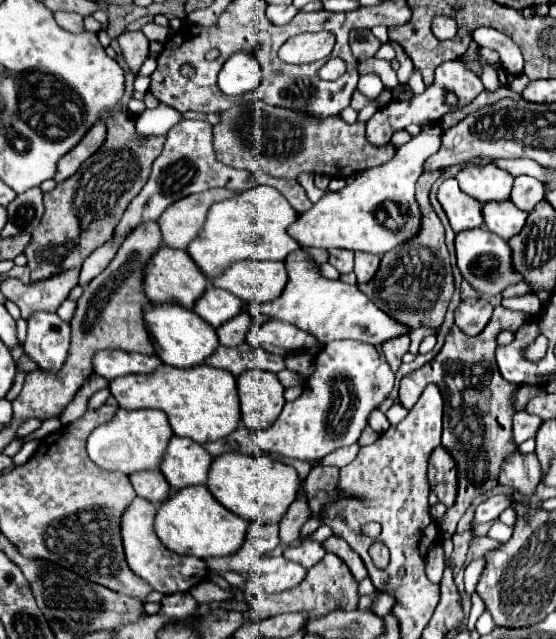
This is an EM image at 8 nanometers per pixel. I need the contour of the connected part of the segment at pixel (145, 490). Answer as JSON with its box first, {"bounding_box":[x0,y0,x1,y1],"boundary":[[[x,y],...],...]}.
{"bounding_box":[130,469,172,505],"boundary":[[[158,469],[138,471],[138,473],[130,475],[130,483],[138,497],[144,497],[144,499],[152,501],[154,505],[160,505],[162,501],[166,501],[172,491],[170,485],[166,483],[164,475]]]}

